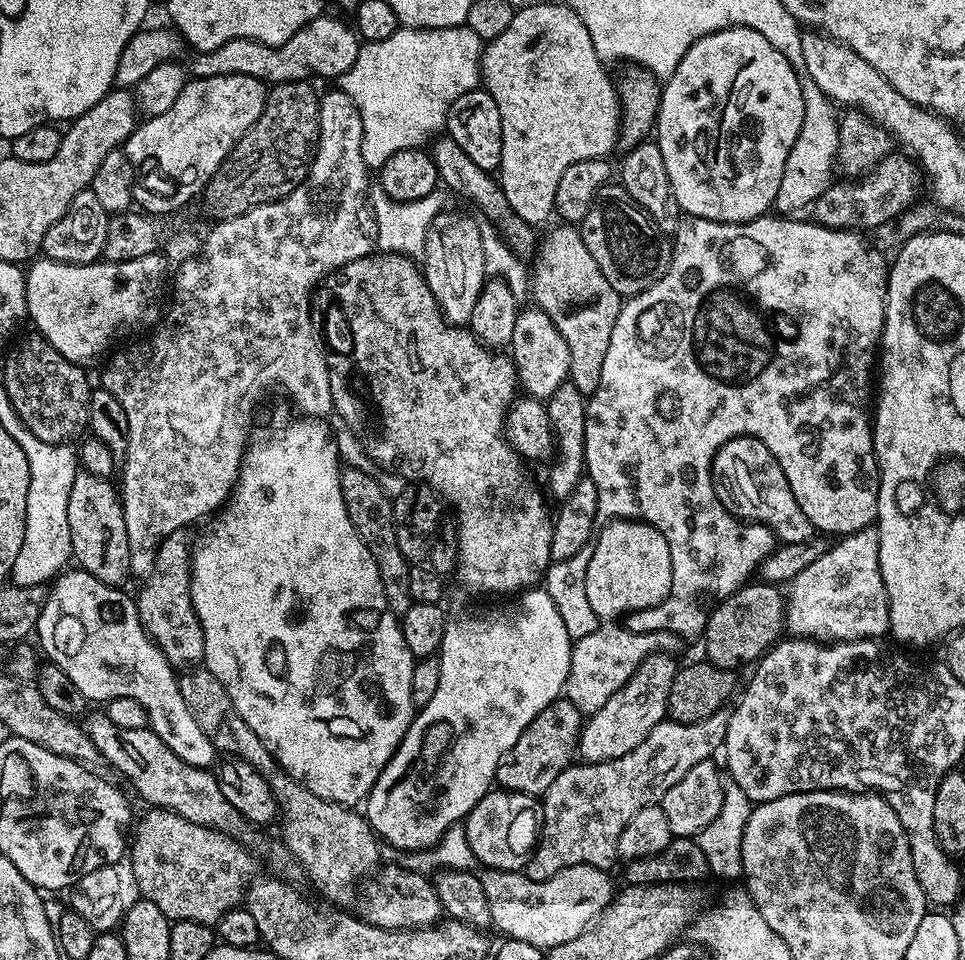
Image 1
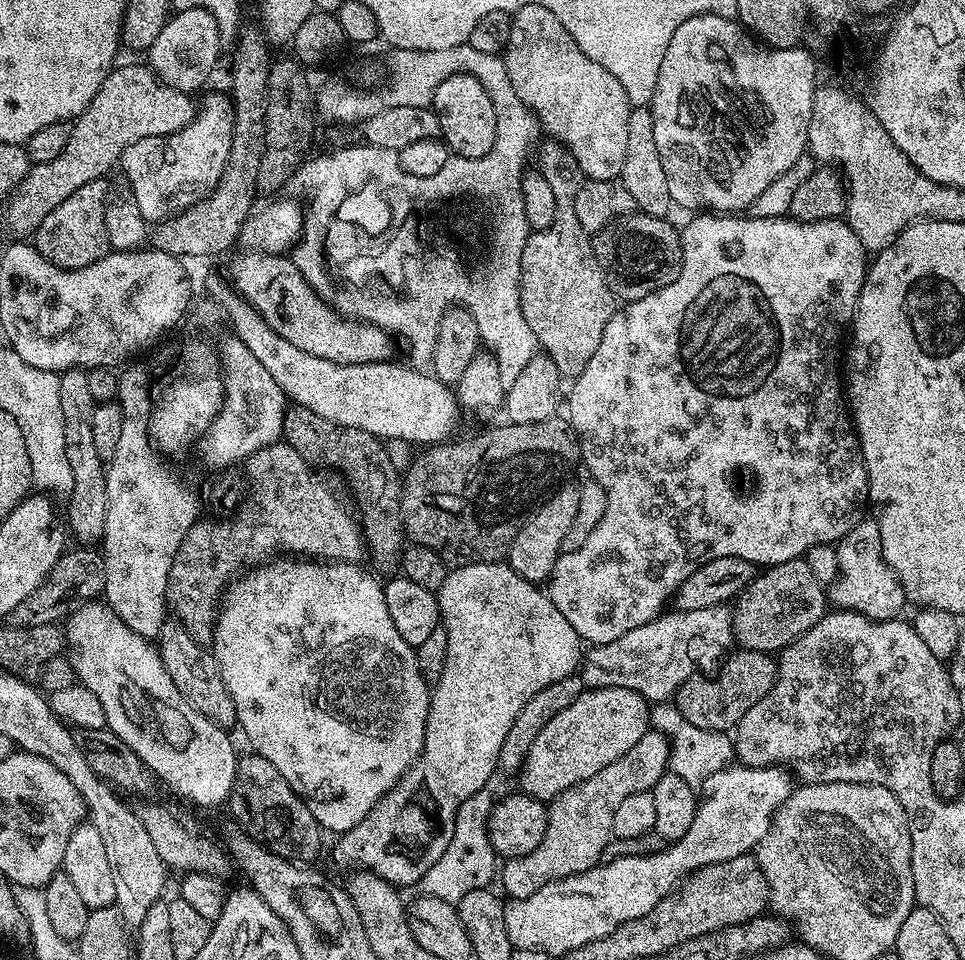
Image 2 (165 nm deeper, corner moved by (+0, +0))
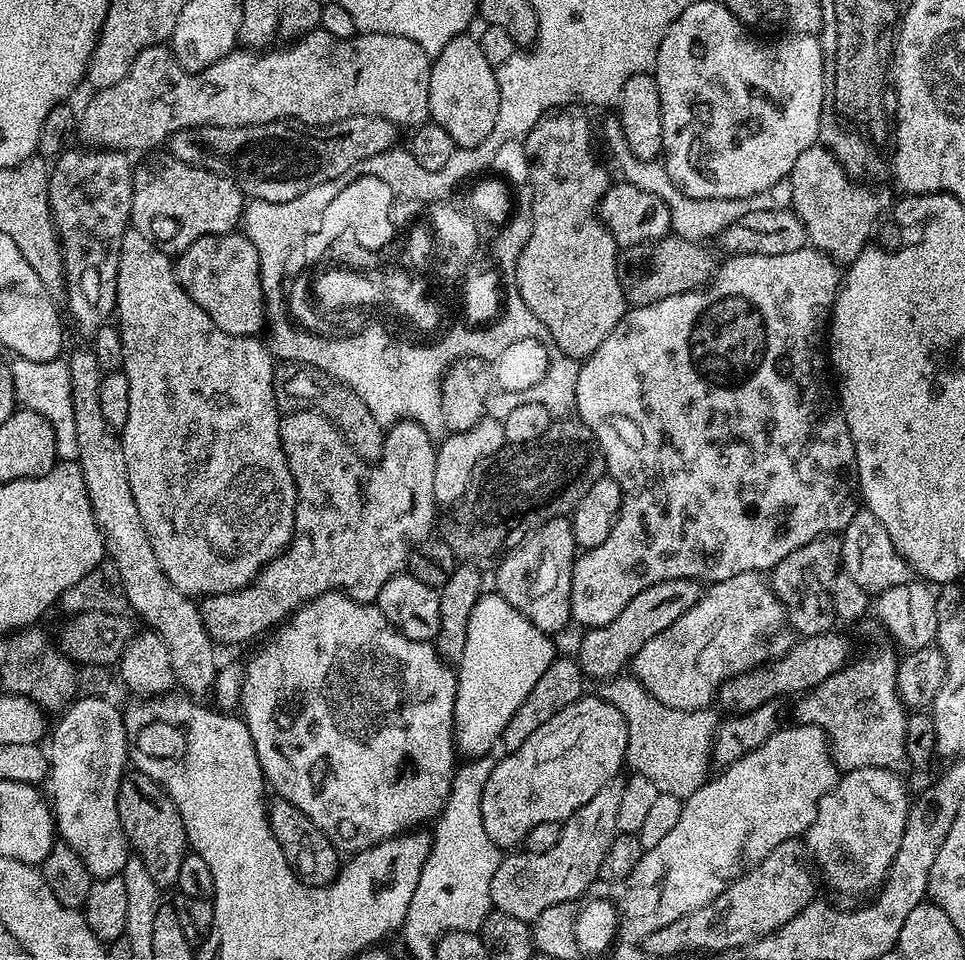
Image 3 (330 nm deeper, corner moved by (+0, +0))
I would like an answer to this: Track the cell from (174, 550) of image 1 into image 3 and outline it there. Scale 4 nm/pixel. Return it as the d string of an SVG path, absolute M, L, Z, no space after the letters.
M315 410L287 413L280 421L280 441L288 455L296 487L296 535L288 549L268 563L251 584L233 592L205 596L199 601L200 617L208 637L220 646L244 644L255 636L271 633L292 613L324 592L339 590L347 592L351 600L363 604L375 602L382 586L405 571L412 549L433 535L432 523L438 511L434 498L437 445L417 420L400 420L387 429L384 454L376 463L363 460L346 443L344 435Z

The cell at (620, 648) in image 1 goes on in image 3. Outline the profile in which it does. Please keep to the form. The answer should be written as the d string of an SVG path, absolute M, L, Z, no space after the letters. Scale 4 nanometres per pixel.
M743 572L734 574L734 578L709 583L700 601L690 606L678 622L666 626L662 634L650 638L650 642L638 650L632 659L630 672L651 696L662 702L662 706L696 712L699 708L709 707L717 699L720 686L727 680L786 655L793 643L794 633L788 622L788 611L773 594L771 583L759 572Z

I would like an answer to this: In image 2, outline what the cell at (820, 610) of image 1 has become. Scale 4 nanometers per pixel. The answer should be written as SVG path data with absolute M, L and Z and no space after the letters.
M865 518L855 524L835 545L839 576L833 584L827 585L826 596L837 609L857 612L871 620L895 620L906 605L906 597L892 568L884 561L880 525L875 519Z

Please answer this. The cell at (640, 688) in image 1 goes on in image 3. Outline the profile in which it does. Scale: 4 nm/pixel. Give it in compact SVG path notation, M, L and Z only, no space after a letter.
M585 695L578 702L564 707L543 723L518 750L501 755L494 770L490 770L490 779L482 792L482 826L490 834L501 850L512 850L523 845L526 834L542 822L560 824L570 819L598 790L605 788L612 780L621 775L620 767L625 767L628 755L628 727L626 718L609 700L601 700L599 695Z

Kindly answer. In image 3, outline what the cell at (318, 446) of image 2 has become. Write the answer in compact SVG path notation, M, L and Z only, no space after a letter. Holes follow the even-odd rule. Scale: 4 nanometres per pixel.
M280 362L275 365L272 374L274 398L276 406L281 413L287 414L297 410L312 409L323 414L338 431L344 435L348 445L369 462L379 461L384 454L385 425L378 423L374 414L370 414L370 406L354 394L346 385L339 384L337 380L329 380L324 372L317 372L309 364L295 362ZM284 376L296 376L284 384Z

